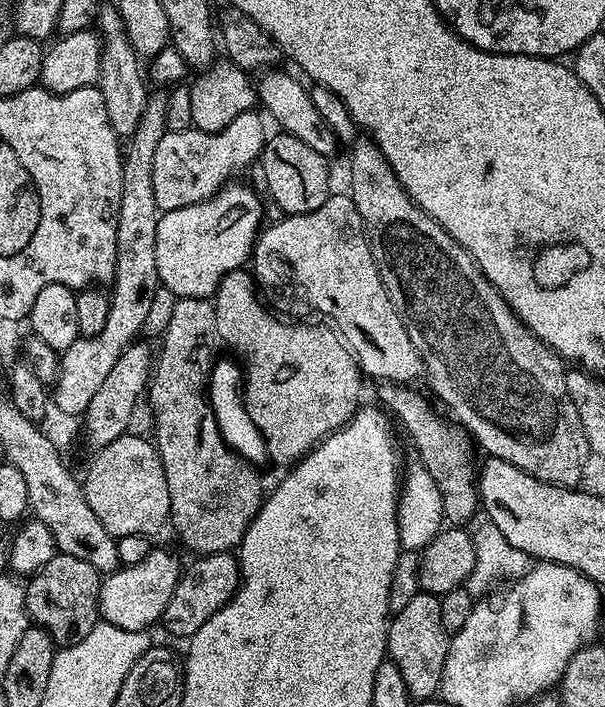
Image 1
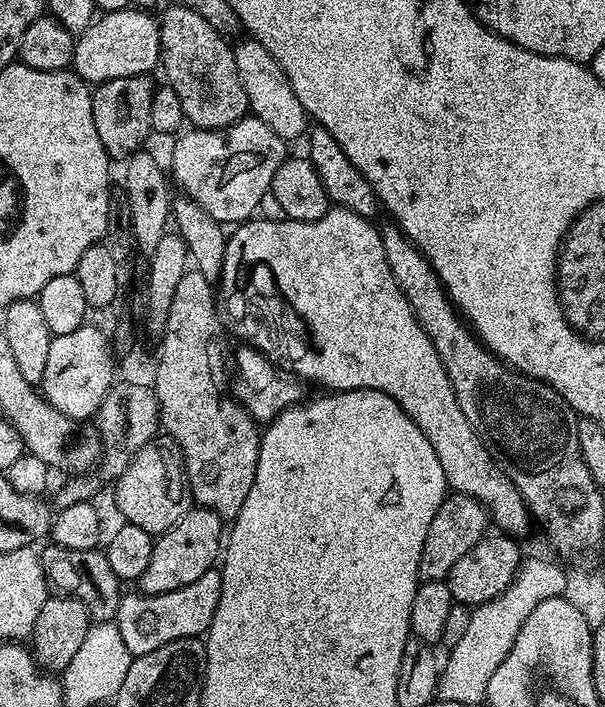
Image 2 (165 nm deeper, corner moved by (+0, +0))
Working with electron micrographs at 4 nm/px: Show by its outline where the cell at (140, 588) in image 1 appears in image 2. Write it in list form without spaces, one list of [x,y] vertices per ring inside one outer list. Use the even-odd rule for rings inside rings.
[[[199,506],[189,508],[187,514],[173,528],[155,537],[150,554],[150,566],[146,566],[146,574],[142,574],[138,581],[139,591],[148,596],[166,594],[170,590],[190,586],[190,582],[202,578],[202,574],[213,571],[215,564],[212,563],[215,560],[217,563],[222,552],[222,533],[225,528],[225,521],[221,520],[220,515],[214,510]]]

